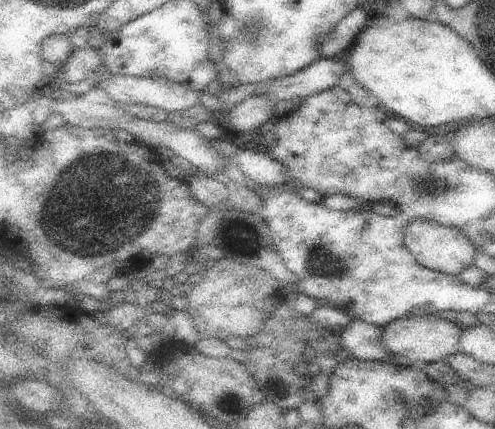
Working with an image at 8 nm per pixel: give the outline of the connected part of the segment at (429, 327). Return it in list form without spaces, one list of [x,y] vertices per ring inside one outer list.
[[[426,314],[423,316],[413,315],[406,318],[394,320],[384,328],[384,348],[394,354],[396,365],[425,365],[433,362],[446,362],[447,359],[459,352],[460,338],[462,338],[463,327],[454,324],[439,314]]]

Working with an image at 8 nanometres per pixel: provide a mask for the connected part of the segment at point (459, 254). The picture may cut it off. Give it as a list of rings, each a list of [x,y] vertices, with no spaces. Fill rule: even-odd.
[[[426,218],[409,223],[405,232],[406,249],[414,256],[420,266],[448,275],[462,274],[466,268],[474,264],[477,250],[470,238],[452,226],[442,226],[438,222]]]

